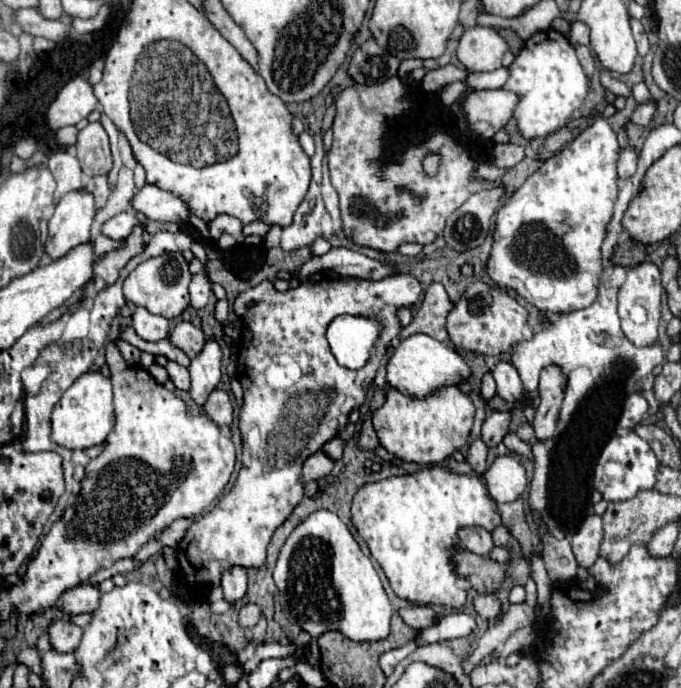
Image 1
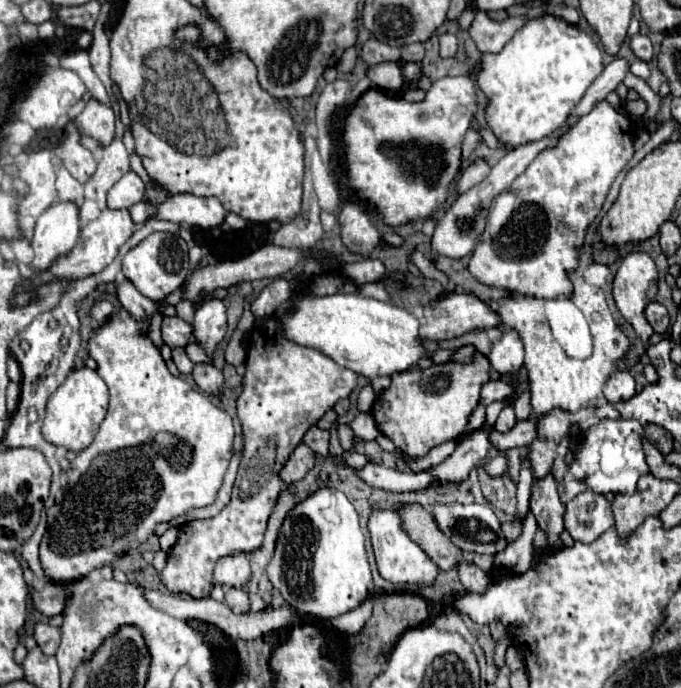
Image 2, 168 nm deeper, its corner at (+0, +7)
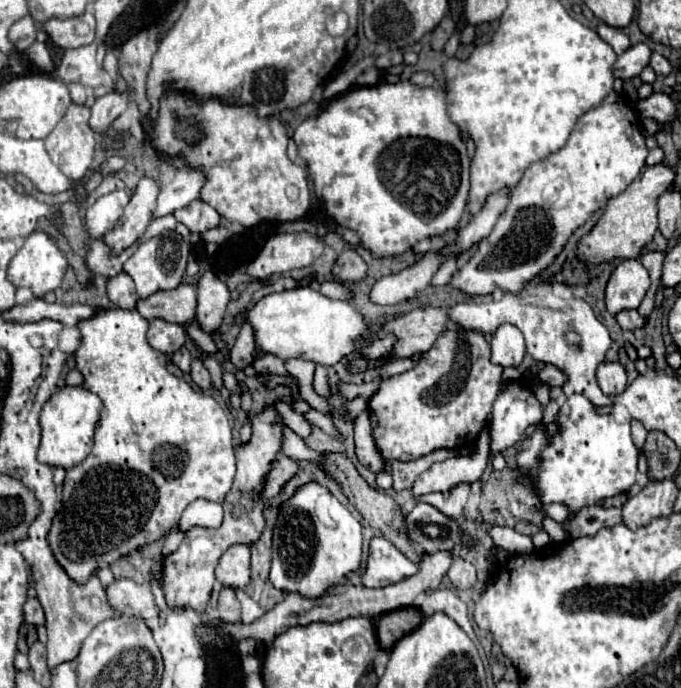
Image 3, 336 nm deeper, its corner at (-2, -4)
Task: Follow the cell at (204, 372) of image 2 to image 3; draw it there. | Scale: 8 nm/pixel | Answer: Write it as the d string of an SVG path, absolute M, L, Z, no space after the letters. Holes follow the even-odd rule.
M192 359L192 369L190 369L190 377L192 381L202 387L202 389L208 389L212 385L212 379L210 379L210 373L208 369L204 367L202 359Z

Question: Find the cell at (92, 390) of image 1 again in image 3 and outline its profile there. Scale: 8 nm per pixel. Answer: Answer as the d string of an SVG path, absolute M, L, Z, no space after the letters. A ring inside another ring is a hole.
M62 387L58 389L42 407L40 411L40 447L38 447L38 461L70 469L82 463L88 453L92 451L94 443L94 429L100 419L102 401L98 395L90 393L82 387Z

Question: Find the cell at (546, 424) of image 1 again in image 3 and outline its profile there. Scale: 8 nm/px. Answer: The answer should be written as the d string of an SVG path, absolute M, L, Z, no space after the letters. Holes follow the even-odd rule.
M484 429L478 435L476 441L476 451L472 455L458 455L440 463L434 463L430 469L426 469L410 487L412 497L420 497L432 491L450 491L460 483L474 483L484 467L486 467L486 459L488 459L488 445L490 445L490 435Z

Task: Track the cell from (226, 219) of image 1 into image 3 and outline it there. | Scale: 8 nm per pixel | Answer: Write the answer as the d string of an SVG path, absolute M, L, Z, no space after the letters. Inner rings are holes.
M192 201L186 207L174 211L176 221L184 223L192 233L204 233L220 225L220 215L206 201Z

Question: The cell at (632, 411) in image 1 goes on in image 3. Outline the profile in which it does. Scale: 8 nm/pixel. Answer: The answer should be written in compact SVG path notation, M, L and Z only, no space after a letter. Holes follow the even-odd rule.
M606 361L606 363L600 363L598 365L598 385L600 389L606 393L606 395L618 395L626 389L626 371L620 363L612 363L612 361Z

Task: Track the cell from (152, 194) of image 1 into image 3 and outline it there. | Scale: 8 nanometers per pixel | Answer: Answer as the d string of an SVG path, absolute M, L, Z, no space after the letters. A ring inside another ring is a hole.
M120 189L100 197L86 209L86 231L92 239L102 239L108 231L114 229L120 219L126 203L130 201L130 191Z

